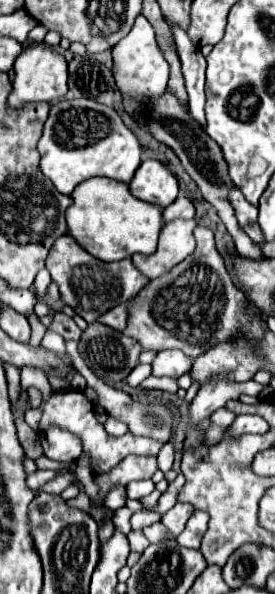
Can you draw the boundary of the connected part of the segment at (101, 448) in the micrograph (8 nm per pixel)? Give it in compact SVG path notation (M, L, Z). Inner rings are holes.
M65 391L65 393L51 393L47 401L41 403L41 421L39 421L39 429L47 431L49 427L61 427L65 431L71 431L73 435L77 435L83 443L83 455L89 457L91 461L91 469L95 475L105 475L109 473L125 455L129 453L137 453L137 455L151 455L155 457L161 447L165 445L165 441L157 441L151 437L143 437L143 435L133 435L133 433L125 433L123 437L113 437L105 431L105 427L97 421L95 413L93 413L93 403L81 393L81 391Z

